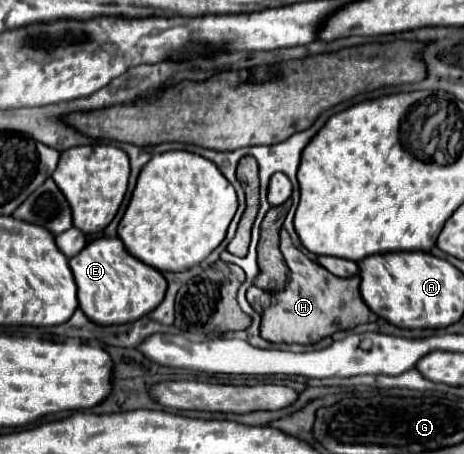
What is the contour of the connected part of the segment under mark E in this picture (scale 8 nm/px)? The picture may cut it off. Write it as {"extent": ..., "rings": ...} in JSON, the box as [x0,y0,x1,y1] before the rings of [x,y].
{"extent":[69,236,167,326],"rings":[[[103,236],[93,240],[75,258],[69,260],[69,266],[77,284],[79,308],[95,324],[111,326],[135,322],[137,318],[149,314],[165,298],[167,280],[163,274],[133,258],[119,238]]]}

